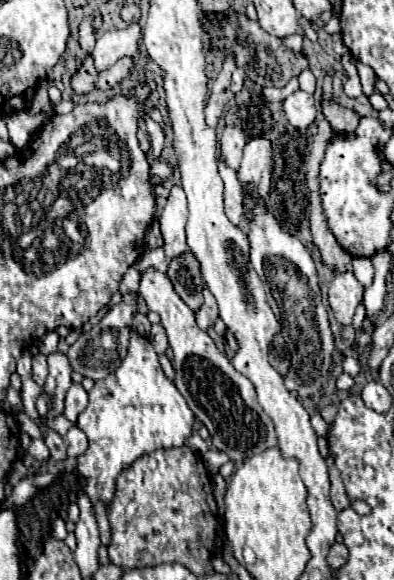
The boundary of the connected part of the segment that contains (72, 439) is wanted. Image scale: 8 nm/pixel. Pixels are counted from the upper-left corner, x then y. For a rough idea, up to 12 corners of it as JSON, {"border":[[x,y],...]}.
{"border":[[76,425],[64,437],[68,457],[78,457],[88,447],[86,435]]}

